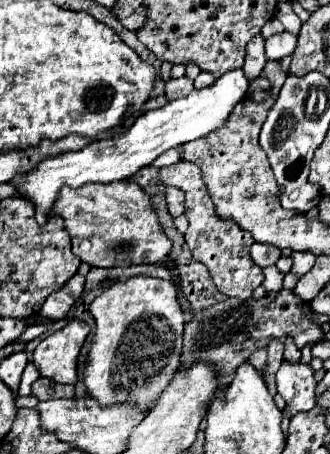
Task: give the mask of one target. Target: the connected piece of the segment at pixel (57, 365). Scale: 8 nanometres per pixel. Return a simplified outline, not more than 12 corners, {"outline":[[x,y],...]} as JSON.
{"outline":[[72,320],[34,350],[40,374],[76,384],[90,326]]}

